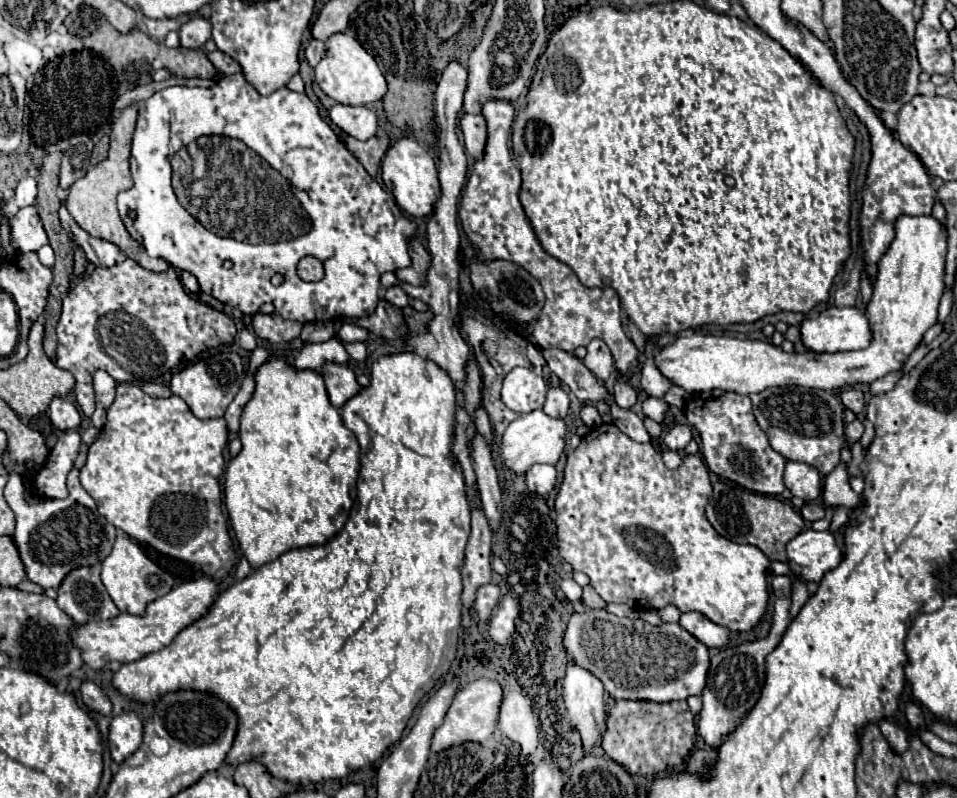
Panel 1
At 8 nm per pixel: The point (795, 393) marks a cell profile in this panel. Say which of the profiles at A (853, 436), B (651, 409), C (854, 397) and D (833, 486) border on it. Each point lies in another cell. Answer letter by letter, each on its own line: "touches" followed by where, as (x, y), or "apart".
A: touches (844, 434)
B: apart
C: touches (841, 401)
D: touches (836, 465)

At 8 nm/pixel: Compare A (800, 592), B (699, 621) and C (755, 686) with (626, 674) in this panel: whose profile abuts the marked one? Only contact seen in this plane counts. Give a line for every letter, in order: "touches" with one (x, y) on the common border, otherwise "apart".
A: apart
B: touches (693, 636)
C: touches (706, 673)

